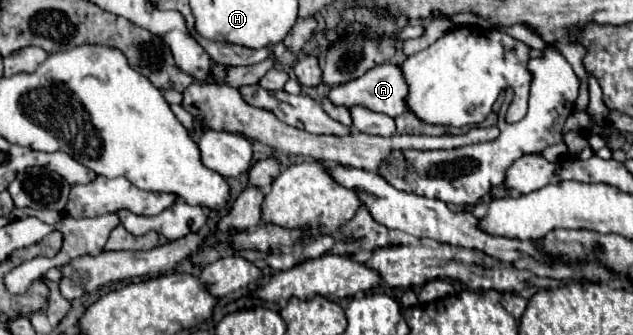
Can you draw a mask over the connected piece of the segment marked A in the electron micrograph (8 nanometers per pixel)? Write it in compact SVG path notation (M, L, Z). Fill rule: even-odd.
M382 63L382 65L372 67L366 75L354 79L354 81L348 81L344 85L338 85L338 87L330 89L328 99L336 105L344 105L344 107L364 105L370 111L378 111L378 113L386 113L390 117L398 117L404 111L408 111L406 93L408 93L408 85L406 85L406 79L402 77L402 69L394 63Z

